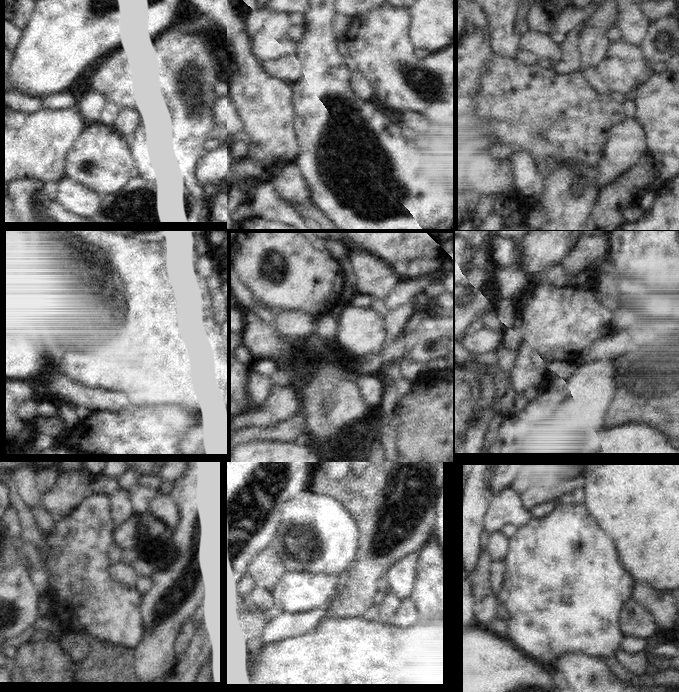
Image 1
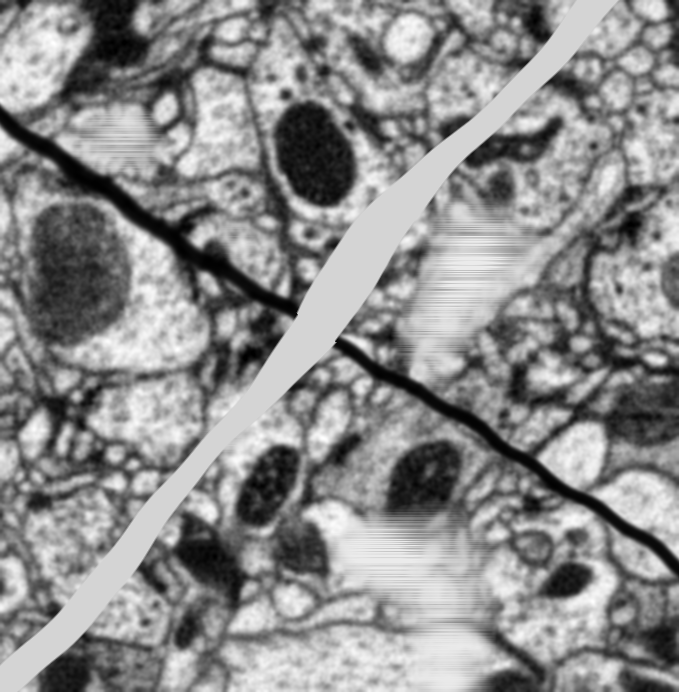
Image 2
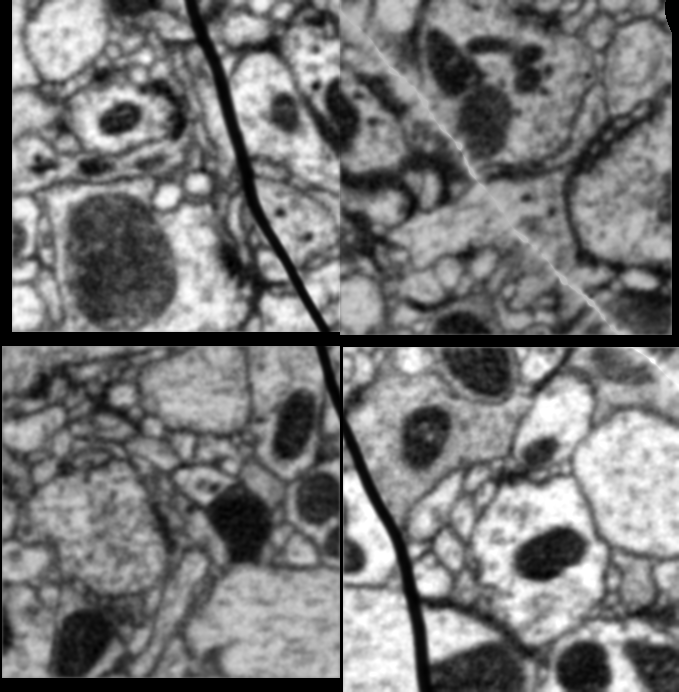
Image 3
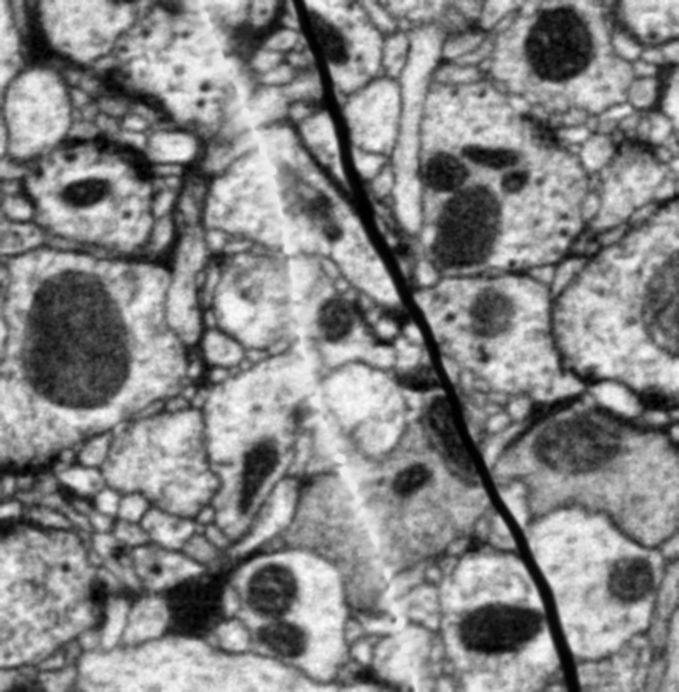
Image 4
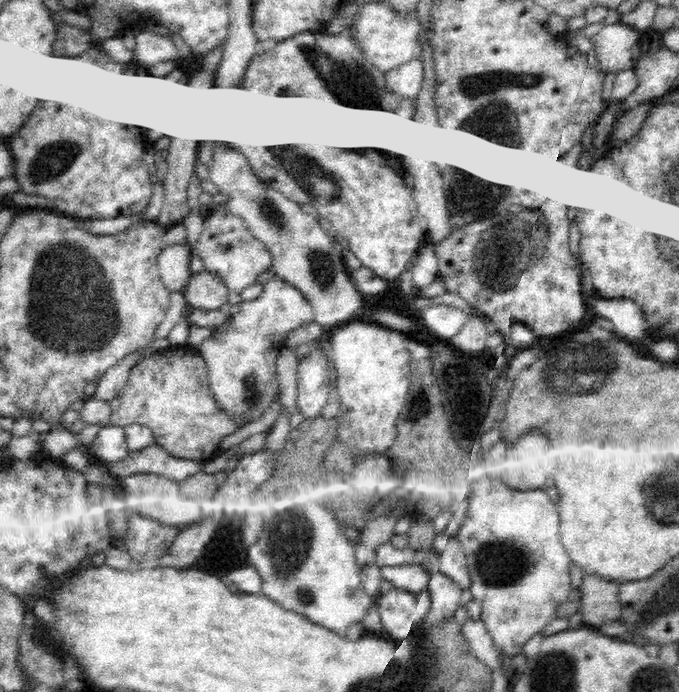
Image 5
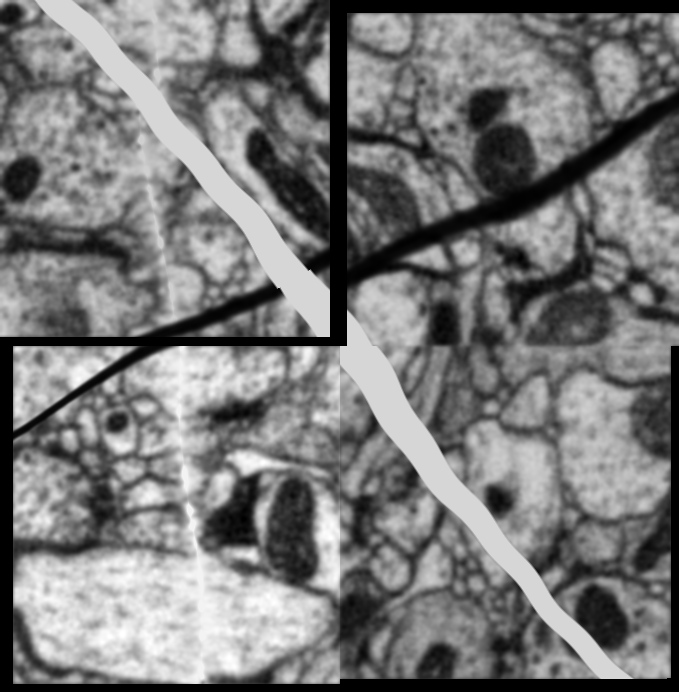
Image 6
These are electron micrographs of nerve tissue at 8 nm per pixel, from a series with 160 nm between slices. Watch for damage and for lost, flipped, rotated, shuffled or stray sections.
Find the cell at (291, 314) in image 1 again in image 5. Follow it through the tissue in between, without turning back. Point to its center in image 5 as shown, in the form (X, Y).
(205, 291)

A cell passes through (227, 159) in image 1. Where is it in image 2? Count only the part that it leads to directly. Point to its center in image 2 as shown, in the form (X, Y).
(171, 142)

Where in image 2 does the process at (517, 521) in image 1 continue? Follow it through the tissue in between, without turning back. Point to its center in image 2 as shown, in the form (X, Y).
(482, 517)

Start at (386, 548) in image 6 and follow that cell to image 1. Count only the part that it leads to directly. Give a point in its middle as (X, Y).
(433, 592)

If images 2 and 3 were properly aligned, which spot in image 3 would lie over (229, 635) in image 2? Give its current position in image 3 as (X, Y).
(246, 588)

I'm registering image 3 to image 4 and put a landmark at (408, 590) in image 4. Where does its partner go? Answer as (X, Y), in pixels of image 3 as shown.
(442, 522)

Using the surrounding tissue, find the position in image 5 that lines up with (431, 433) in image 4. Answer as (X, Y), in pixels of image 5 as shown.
(429, 386)

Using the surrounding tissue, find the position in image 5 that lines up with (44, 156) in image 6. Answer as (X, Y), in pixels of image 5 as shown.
(63, 151)

